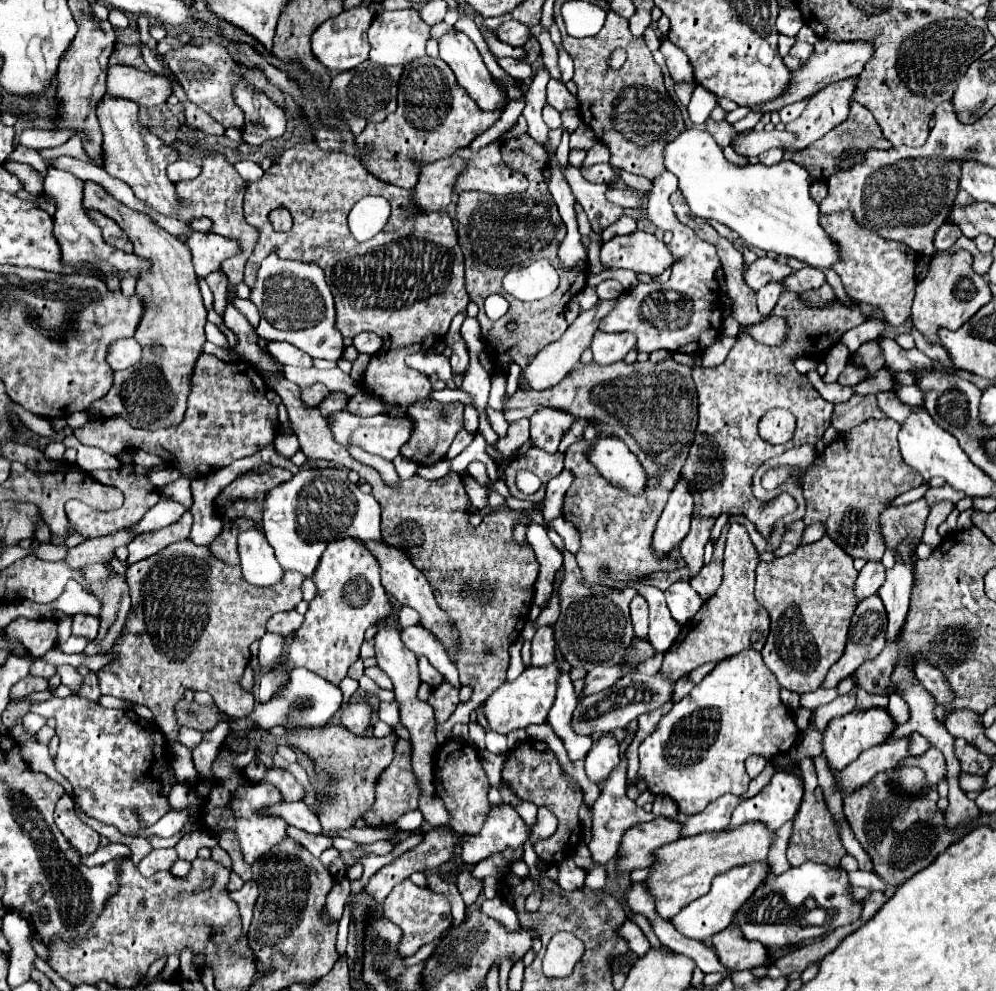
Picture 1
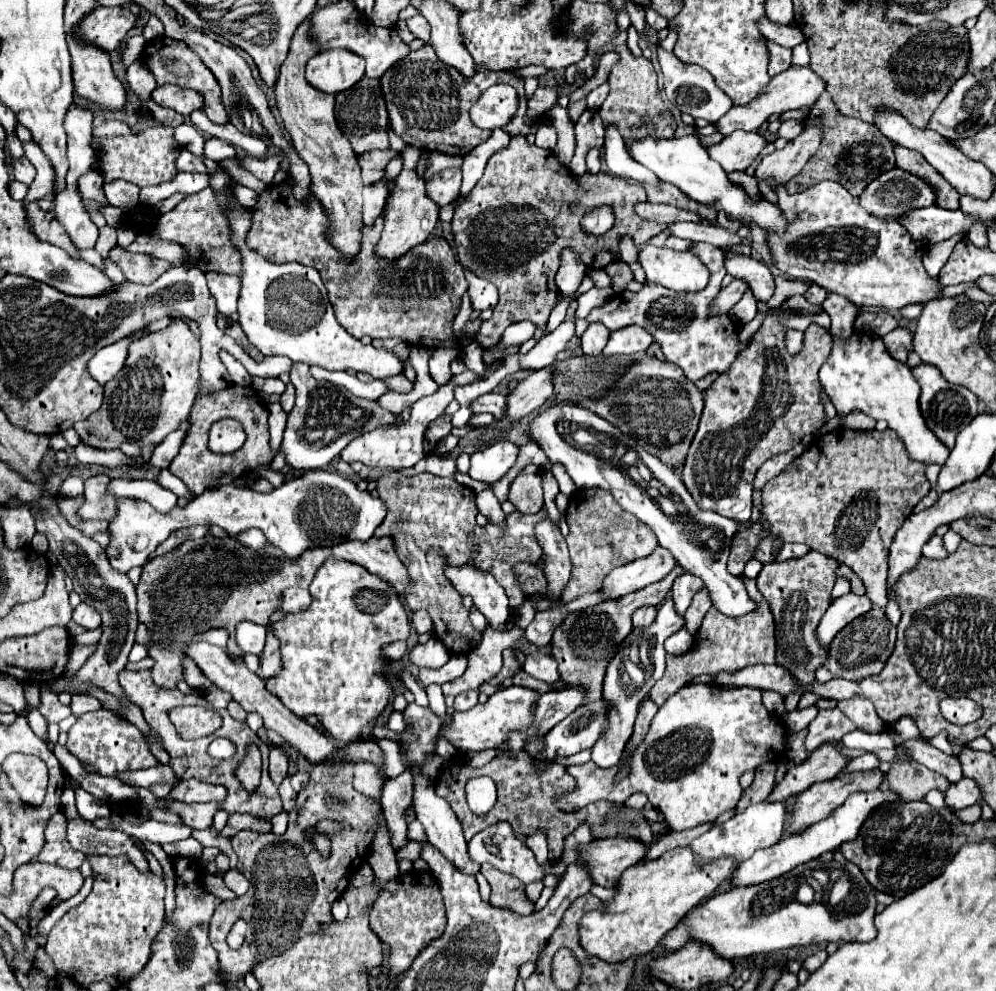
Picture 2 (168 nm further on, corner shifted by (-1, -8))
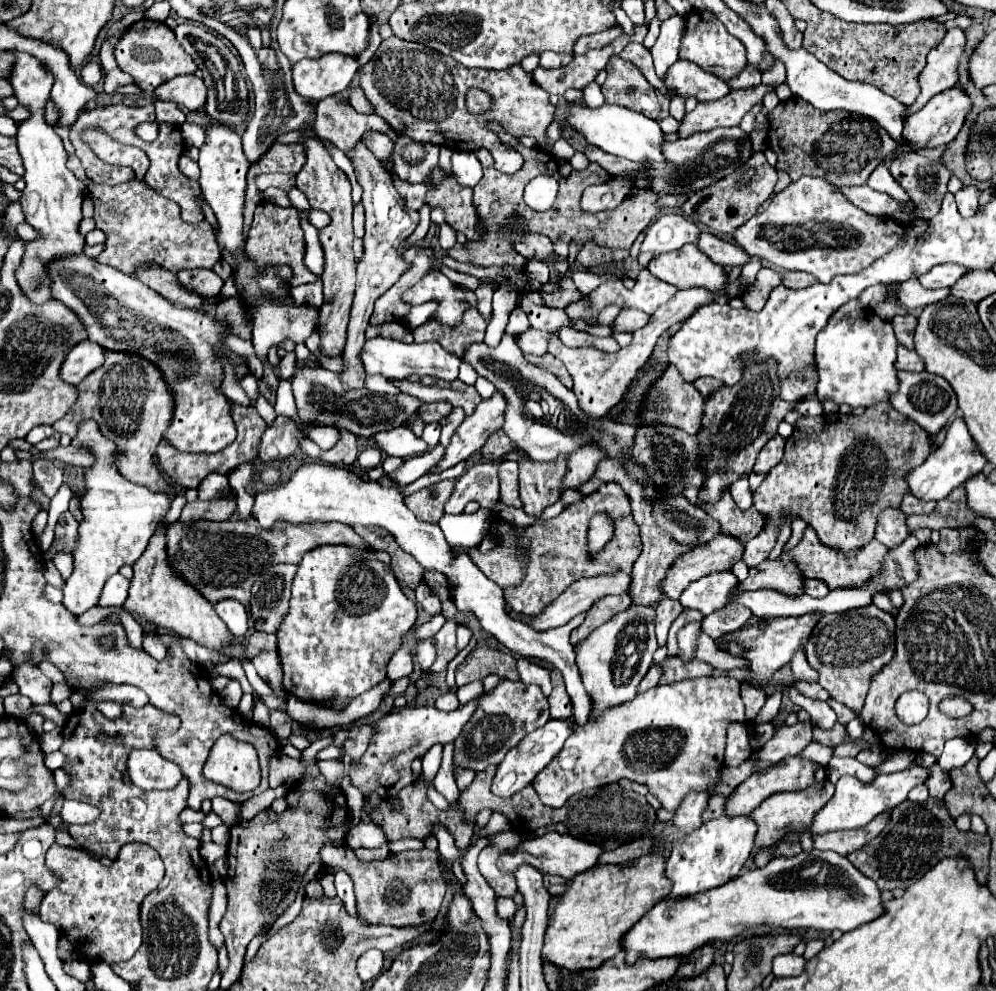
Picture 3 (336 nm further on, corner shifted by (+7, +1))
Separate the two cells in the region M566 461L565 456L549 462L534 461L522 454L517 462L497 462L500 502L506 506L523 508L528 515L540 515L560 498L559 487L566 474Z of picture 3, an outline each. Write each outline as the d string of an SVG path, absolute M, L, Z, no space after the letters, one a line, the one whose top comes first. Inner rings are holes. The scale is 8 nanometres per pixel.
M522 454L519 467L519 496L529 515L540 515L546 507L559 500L559 487L566 474L567 457L549 462L534 461Z
M516 461L497 462L499 480L499 500L514 508L523 508L519 496L519 467Z

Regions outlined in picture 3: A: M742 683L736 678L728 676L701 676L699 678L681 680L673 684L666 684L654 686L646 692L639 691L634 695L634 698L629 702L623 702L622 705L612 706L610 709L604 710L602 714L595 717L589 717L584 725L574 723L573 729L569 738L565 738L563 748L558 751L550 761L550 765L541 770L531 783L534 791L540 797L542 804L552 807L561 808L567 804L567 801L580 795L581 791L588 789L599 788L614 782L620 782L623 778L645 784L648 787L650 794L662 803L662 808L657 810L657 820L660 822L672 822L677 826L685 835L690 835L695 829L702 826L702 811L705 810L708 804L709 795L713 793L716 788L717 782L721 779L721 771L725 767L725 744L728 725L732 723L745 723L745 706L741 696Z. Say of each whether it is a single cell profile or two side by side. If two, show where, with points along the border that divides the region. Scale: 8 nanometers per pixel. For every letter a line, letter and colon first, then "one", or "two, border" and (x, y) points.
A: two, border (709, 794), (693, 790), (682, 799), (680, 805), (672, 812), (662, 807)

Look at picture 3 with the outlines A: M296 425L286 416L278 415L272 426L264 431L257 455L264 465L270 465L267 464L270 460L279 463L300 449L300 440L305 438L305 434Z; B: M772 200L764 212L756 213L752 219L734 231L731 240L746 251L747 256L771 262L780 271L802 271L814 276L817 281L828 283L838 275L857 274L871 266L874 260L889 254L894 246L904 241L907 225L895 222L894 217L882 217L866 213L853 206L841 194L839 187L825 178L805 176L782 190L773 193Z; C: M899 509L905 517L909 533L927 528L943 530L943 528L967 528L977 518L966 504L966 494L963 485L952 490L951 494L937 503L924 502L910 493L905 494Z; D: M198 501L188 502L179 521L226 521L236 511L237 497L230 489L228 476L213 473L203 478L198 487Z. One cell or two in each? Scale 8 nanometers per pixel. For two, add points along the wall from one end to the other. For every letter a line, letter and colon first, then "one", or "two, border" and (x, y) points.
A: one
B: one
C: two, border (937, 503), (934, 509), (927, 514), (912, 514), (907, 517)
D: two, border (232, 495), (215, 498), (198, 501)

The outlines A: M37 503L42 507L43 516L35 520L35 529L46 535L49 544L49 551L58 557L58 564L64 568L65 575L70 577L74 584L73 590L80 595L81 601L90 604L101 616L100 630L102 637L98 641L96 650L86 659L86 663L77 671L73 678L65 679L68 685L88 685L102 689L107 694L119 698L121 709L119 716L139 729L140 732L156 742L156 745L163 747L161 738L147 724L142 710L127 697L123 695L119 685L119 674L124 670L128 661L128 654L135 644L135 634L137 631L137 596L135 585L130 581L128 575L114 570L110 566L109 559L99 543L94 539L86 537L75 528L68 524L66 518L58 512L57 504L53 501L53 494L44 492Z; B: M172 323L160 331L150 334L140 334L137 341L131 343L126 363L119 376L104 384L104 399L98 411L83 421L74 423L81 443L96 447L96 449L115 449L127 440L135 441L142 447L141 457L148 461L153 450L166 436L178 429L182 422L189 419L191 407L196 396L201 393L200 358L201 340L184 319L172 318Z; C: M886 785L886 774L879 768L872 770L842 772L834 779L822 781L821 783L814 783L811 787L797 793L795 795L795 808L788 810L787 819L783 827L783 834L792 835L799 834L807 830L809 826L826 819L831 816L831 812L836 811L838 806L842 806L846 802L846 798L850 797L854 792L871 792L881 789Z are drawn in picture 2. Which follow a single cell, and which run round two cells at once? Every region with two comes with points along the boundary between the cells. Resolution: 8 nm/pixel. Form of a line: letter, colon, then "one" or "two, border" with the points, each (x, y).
A: one
B: one
C: one

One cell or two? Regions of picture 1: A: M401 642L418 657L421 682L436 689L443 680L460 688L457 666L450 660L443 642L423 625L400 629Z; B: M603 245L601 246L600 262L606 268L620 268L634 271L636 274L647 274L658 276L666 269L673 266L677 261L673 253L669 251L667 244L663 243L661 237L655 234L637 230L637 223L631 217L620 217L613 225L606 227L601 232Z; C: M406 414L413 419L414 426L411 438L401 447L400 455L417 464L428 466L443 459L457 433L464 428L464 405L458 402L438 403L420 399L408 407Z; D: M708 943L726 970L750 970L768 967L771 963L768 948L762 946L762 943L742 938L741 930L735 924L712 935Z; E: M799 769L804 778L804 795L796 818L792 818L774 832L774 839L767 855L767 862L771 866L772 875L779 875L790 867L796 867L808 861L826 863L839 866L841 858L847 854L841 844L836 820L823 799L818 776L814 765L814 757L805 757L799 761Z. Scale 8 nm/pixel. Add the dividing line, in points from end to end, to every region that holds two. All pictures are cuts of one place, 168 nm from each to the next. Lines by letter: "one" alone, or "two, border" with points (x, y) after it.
A: two, border (418, 657), (423, 656), (444, 679)
B: two, border (636, 230), (628, 234), (615, 236), (603, 242)
C: one
D: one
E: two, border (794, 818), (785, 852), (786, 859), (792, 865)

